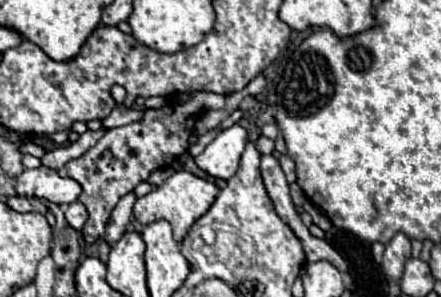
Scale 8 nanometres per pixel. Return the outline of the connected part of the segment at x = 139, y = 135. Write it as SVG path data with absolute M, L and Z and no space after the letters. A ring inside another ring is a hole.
M197 91L191 95L191 107L179 103L175 105L175 109L171 105L165 105L161 109L145 109L139 121L107 129L95 147L85 151L83 157L73 159L63 169L59 169L61 177L71 177L83 187L79 201L89 211L89 219L83 227L83 237L87 243L93 243L103 237L107 219L123 195L131 193L141 181L147 181L151 171L171 165L175 157L183 155L189 149L191 127L187 125L187 121L197 121L199 115L211 105L213 109L223 109L225 95Z

